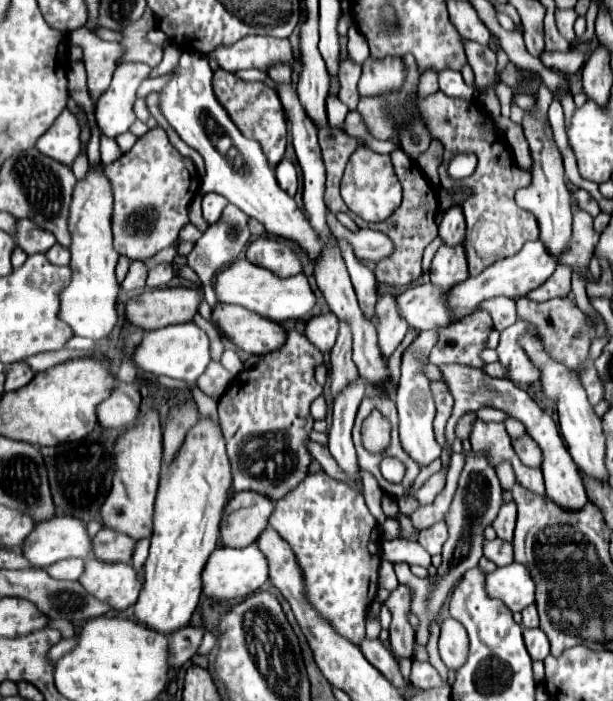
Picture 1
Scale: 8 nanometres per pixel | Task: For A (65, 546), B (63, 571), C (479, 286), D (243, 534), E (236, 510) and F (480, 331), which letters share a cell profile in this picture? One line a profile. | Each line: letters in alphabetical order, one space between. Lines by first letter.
A
B
C
D E
F

